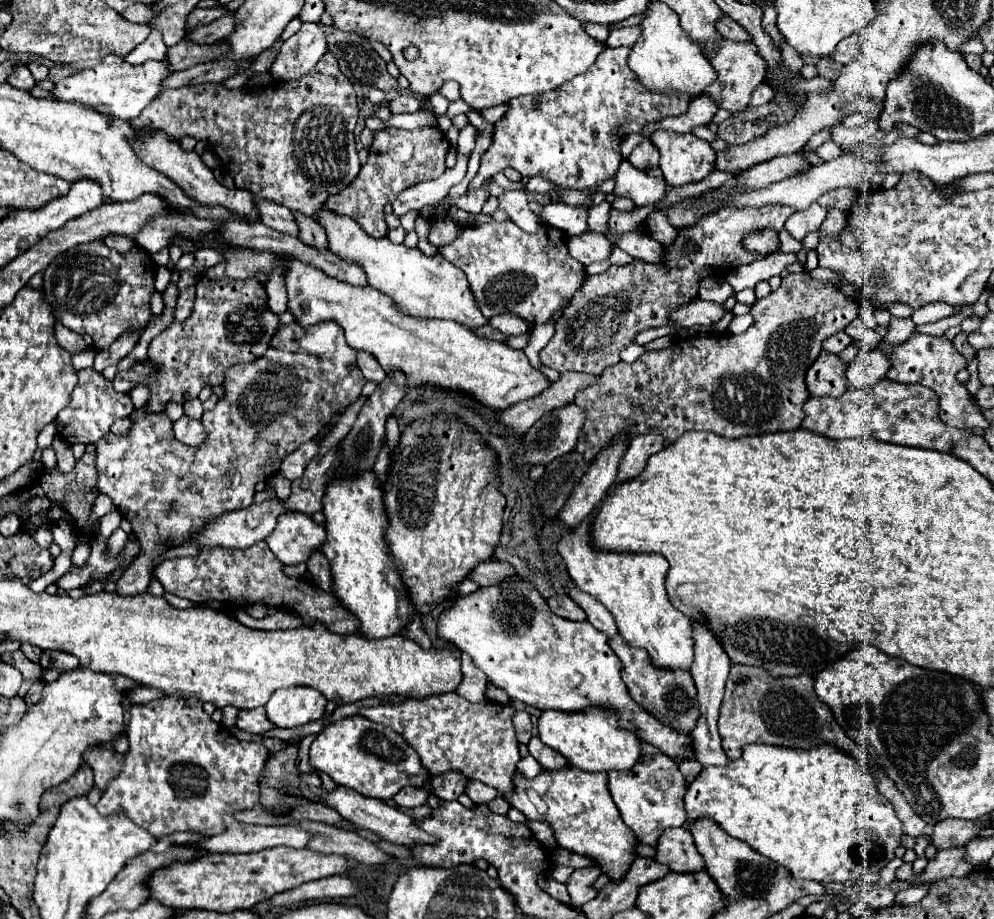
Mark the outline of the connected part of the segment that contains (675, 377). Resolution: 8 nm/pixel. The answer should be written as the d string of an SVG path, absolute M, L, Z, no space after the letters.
M808 271L790 273L782 279L776 291L752 305L754 323L752 327L748 327L748 331L740 335L718 333L714 337L690 335L678 339L668 349L646 351L634 363L620 361L608 367L598 375L596 383L582 387L574 397L574 403L586 413L576 451L584 457L586 463L592 463L594 457L620 433L630 433L632 437L636 437L648 433L648 429L660 433L666 443L674 443L678 437L692 429L706 429L728 439L794 431L804 419L802 405L808 399L804 377L820 355L822 341L828 335L834 335L836 331L848 327L856 319L856 315L858 305L850 299L846 301L846 295L834 283L816 281L808 275Z

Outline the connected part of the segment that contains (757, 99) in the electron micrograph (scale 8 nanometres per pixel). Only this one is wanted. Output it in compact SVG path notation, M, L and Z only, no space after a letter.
M760 83L756 89L754 89L754 93L752 93L752 101L750 101L750 105L754 105L754 107L758 107L758 105L766 105L766 103L770 103L774 99L774 91L772 91L772 87L768 85L768 83Z

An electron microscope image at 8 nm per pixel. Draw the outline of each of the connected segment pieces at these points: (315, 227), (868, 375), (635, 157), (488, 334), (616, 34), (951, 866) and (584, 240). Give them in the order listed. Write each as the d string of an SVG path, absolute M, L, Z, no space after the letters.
M296 215L296 221L300 221L300 239L316 249L328 249L328 237L320 223L316 223L312 217L300 217Z
M868 351L858 353L852 365L846 369L846 387L848 389L870 389L874 383L878 383L888 369L888 359L880 355L880 351Z
M644 139L636 149L632 149L628 161L638 169L658 167L658 149L652 145L650 139Z
M484 325L482 329L476 329L474 333L478 333L478 335L486 337L486 339L494 339L494 341L500 341L500 343L506 343L506 341L508 341L508 337L506 337L504 333L496 331L496 329L494 329L494 327L490 327L490 325Z
M624 27L624 29L614 29L610 31L608 39L606 39L606 45L608 47L630 47L636 43L640 35L640 27Z
M954 847L954 849L944 849L938 851L936 859L928 863L916 885L922 885L924 881L938 881L946 877L964 877L968 875L974 867L964 859L964 847Z
M584 231L582 235L576 235L576 237L568 237L566 247L570 257L580 261L584 267L588 267L594 261L608 259L612 251L612 245L606 241L604 235L590 233L590 231Z

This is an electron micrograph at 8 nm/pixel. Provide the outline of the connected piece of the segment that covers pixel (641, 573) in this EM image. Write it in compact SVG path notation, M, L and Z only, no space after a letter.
M590 519L570 529L558 541L558 553L566 563L572 581L598 599L616 621L616 627L624 641L648 651L656 667L666 669L690 669L694 661L694 641L690 619L672 607L664 581L668 573L668 561L658 553L616 553L598 551L590 541Z

